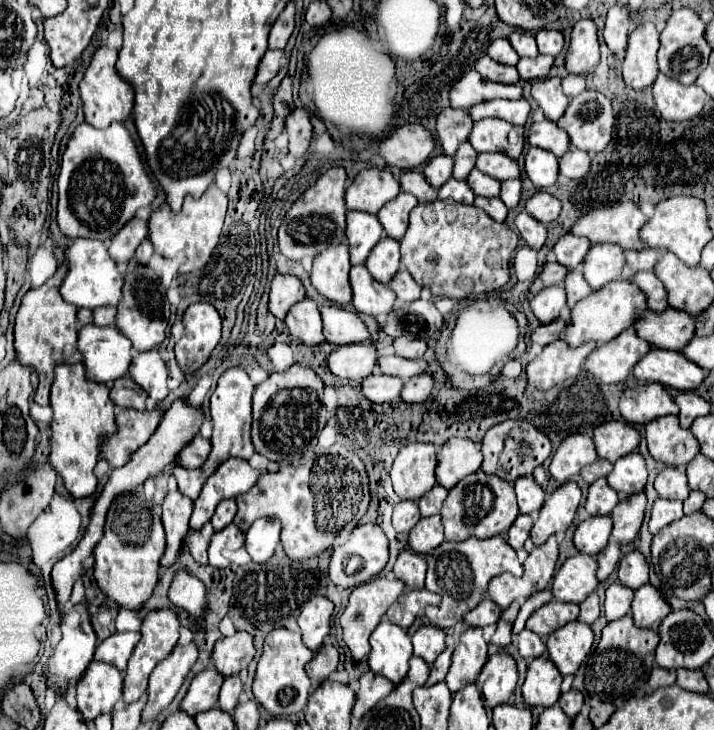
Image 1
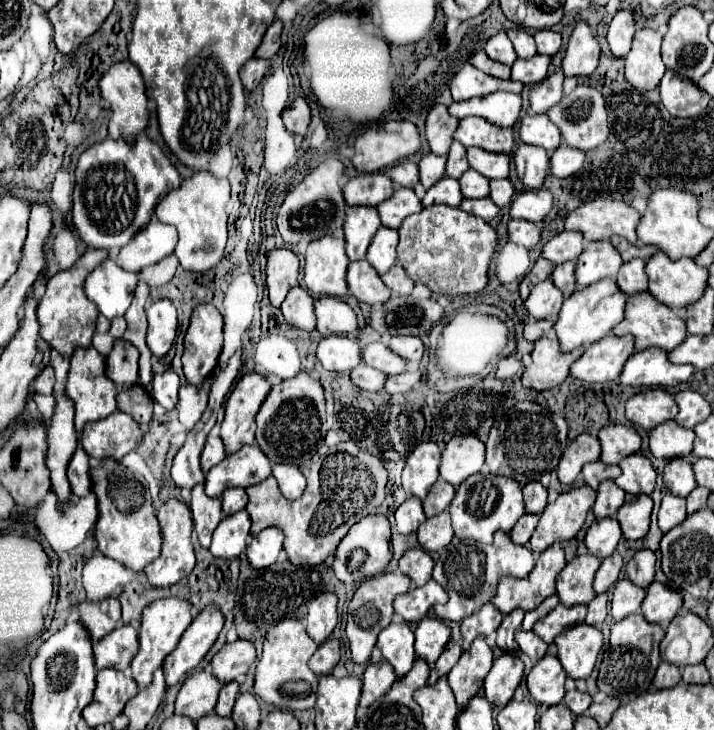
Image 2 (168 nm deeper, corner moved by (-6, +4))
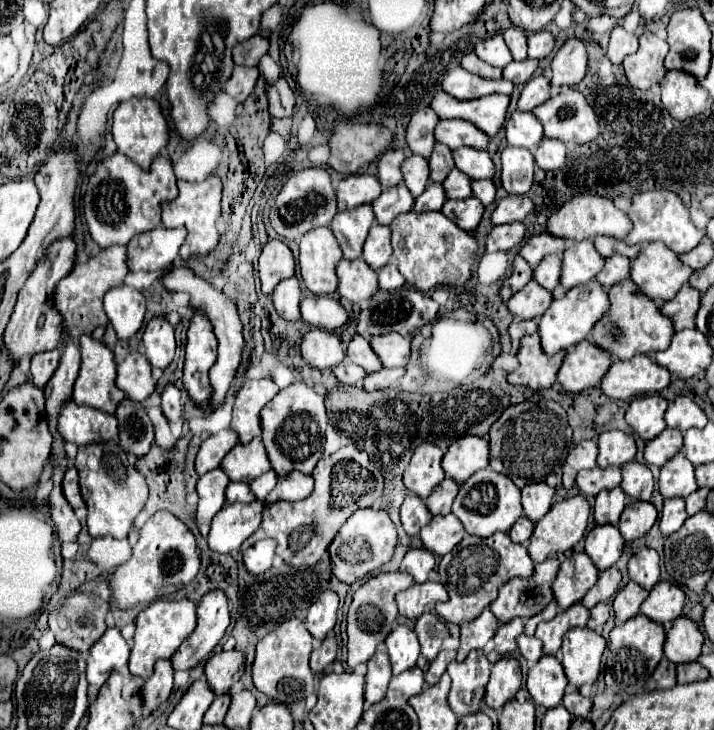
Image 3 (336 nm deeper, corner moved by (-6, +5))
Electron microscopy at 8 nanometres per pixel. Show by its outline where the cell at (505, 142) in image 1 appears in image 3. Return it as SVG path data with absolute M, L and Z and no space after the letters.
M440 120L436 126L436 140L446 144L450 150L470 146L476 150L486 150L490 136L468 120Z

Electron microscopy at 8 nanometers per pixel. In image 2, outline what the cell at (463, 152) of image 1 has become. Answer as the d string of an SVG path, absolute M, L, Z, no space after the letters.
M452 143L450 151L448 151L448 161L446 161L446 171L444 175L452 177L452 179L460 179L460 175L468 169L468 161L466 161L466 147L460 143Z

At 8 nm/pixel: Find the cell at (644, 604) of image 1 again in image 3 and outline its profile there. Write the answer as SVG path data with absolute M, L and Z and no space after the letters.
M662 580L650 590L640 610L650 620L664 624L676 620L682 614L682 608L684 608L684 592L676 584Z

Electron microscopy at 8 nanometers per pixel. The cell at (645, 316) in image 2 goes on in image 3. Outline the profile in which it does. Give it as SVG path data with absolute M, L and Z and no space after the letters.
M630 280L618 282L616 286L608 290L608 296L610 296L608 318L600 320L594 326L592 336L590 336L592 342L596 342L598 346L602 346L604 350L608 350L612 356L620 360L632 358L636 354L654 354L670 346L672 334L676 332L672 320L666 318L656 306L656 302L648 298L646 294L642 294L634 282Z

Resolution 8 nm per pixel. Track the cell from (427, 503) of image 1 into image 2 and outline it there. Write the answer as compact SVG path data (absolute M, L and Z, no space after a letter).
M442 479L436 481L434 487L430 489L428 497L422 501L422 503L424 503L424 513L426 513L426 517L434 517L434 515L442 513L444 509L448 509L448 505L450 505L452 499L454 499L454 495L456 495L456 487L454 487L454 485L446 483L446 481L442 481Z

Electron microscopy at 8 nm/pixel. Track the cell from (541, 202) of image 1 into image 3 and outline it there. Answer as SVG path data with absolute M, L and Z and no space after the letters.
M508 196L498 202L496 210L492 212L494 224L508 224L516 220L524 220L534 210L534 202L528 196Z

